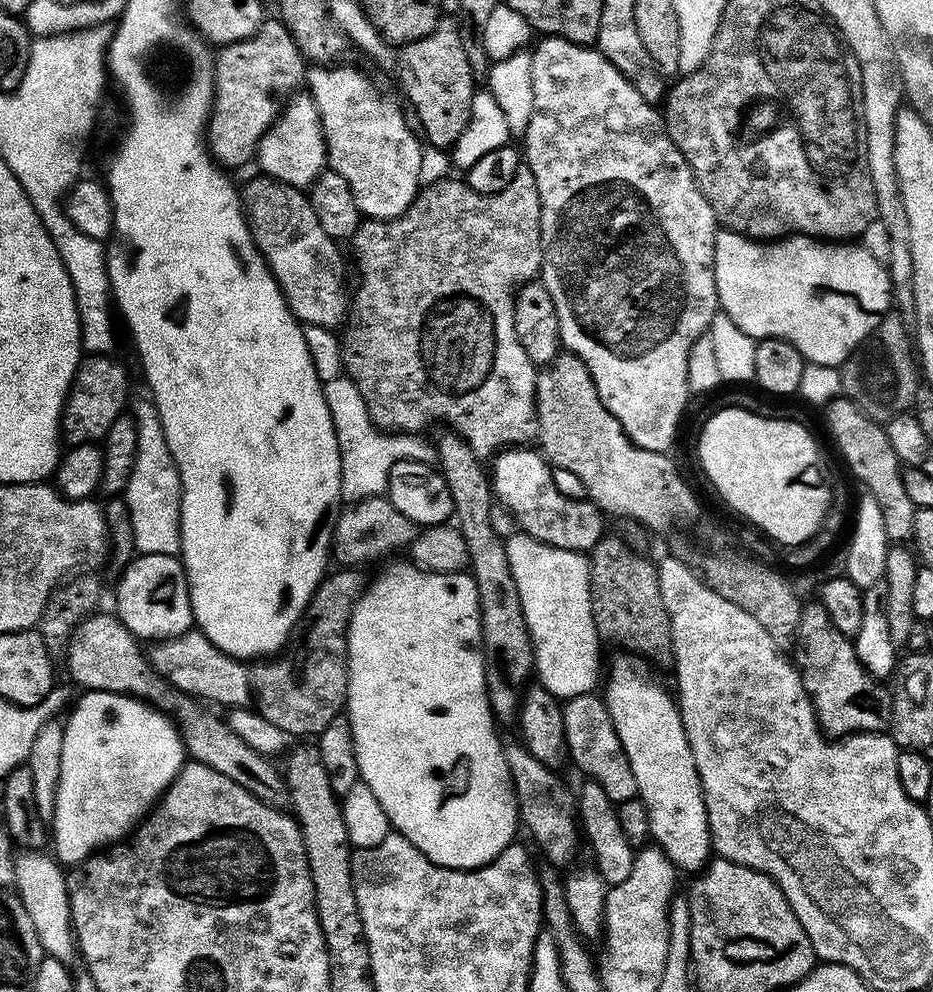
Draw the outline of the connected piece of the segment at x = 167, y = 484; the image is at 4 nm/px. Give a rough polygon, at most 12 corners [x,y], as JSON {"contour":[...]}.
{"contour":[[153,409],[122,499],[136,552],[180,556],[180,475]]}

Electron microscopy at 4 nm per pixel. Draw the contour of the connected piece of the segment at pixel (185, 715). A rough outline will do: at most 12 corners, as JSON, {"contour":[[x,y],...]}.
{"contour":[[87,616],[66,659],[90,692],[165,713],[195,763],[272,808],[288,804],[273,761],[152,668],[119,616]]}

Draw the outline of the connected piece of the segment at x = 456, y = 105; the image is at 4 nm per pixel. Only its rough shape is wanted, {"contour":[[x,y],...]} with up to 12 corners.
{"contour":[[452,18],[403,45],[398,73],[434,147],[466,130],[474,95]]}

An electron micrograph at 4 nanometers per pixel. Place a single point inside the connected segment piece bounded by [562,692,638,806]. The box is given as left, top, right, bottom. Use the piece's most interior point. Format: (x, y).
(593, 744)

